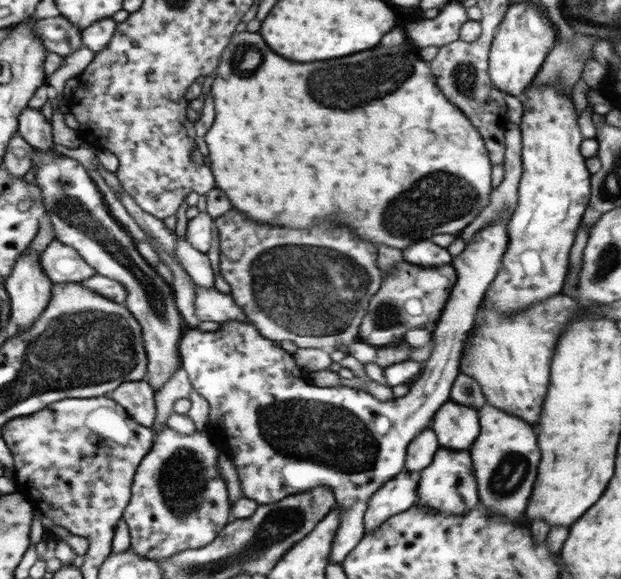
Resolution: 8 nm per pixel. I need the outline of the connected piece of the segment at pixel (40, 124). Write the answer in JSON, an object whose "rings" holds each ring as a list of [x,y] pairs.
{"rings":[[[28,107],[21,116],[21,130],[18,132],[34,146],[42,151],[54,151],[53,122],[48,120],[43,109]]]}

